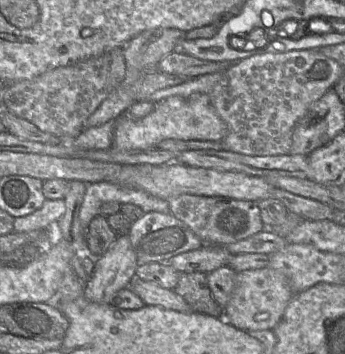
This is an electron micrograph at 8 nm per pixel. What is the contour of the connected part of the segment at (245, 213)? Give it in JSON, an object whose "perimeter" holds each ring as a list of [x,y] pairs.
{"perimeter":[[[182,194],[168,200],[170,213],[184,222],[203,242],[226,246],[261,232],[264,223],[256,202],[222,196]]]}

